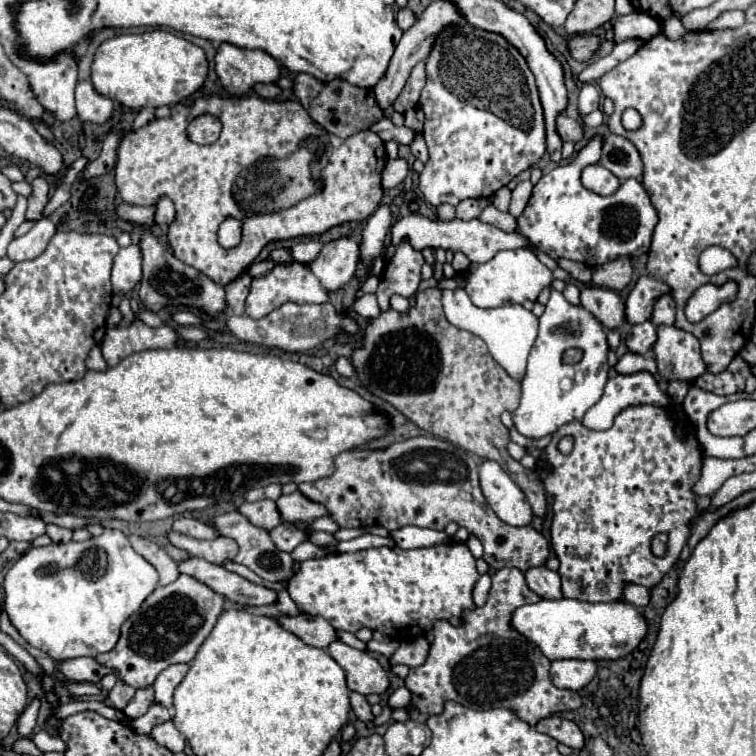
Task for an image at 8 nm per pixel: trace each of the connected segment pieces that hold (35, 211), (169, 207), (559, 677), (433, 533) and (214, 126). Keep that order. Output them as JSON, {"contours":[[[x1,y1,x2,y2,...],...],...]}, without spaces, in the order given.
{"contours":[[[38,176,34,182,32,182,32,194,28,196,28,210,26,210,26,220,40,220,44,218,42,216,42,210,46,208,48,204,48,180,44,176]],[[162,198,158,204,156,204,156,224,162,226,162,224,172,224,176,216,176,210,174,210,174,204,168,200,168,198]],[[554,660,550,668,550,678,558,688,580,690,596,674,596,662,592,660]],[[404,526,402,530,392,532,392,538,400,548,430,548,452,542,452,536,448,536,444,530,418,528,418,526]],[[202,114,188,124,186,132,196,144,214,144,222,132,222,122,212,114]]]}

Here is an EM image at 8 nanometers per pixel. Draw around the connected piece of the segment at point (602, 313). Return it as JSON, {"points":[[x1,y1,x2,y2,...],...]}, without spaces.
{"points":[[586,286,580,292,580,304,590,310,608,330,618,328,618,308,622,308,622,300,614,290]]}

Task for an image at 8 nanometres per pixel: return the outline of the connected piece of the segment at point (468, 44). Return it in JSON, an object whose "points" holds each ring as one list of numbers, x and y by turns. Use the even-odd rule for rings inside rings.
{"points":[[468,22,464,24,452,24,452,26,446,26,438,36,436,36,436,42,432,46,432,52,430,56,426,58,426,86,422,90,422,96,420,96,420,108,424,110,426,114,426,120,424,120,424,130,422,130,422,136,428,144,428,152,430,152,430,158,428,162,424,164,424,170,420,174,420,192,424,194,424,198,438,206,438,204,452,204,456,206,458,202,466,200,466,198,490,198,494,196,500,188,508,186,520,172,532,168,546,152,546,128,544,128,544,114,542,114,542,104,540,104,540,98,538,98,538,88,536,88,536,82,534,82,534,74,532,70,528,68,526,64,526,58,502,36,502,34,494,34,494,32,486,32,486,30,480,30,476,26,470,26]]}

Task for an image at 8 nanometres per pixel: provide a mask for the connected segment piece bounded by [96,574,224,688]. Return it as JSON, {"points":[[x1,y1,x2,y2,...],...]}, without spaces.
{"points":[[182,574,170,586,158,586,140,610,124,622,116,648,106,654,98,654,96,660,118,670,122,680,132,688,148,688,164,668,194,660,200,644,214,628,222,610,224,596,216,594,204,582]]}

